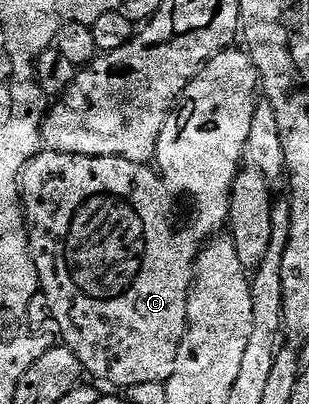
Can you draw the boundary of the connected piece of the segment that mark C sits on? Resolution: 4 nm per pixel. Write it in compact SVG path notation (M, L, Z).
M232 47L223 50L185 87L185 91L161 131L161 139L155 148L154 164L159 165L163 177L158 177L151 170L150 164L138 165L129 159L120 157L86 157L80 153L53 153L40 151L31 162L23 168L19 179L23 212L27 218L27 237L31 241L31 258L35 261L41 297L47 300L47 309L64 337L66 348L77 355L77 359L88 374L99 381L108 381L111 385L130 387L143 383L166 383L175 374L175 364L183 336L187 330L187 301L191 297L193 284L193 266L198 262L199 252L203 246L216 236L228 224L231 211L231 192L239 170L244 168L247 157L249 133L253 128L255 106L261 101L259 72L251 56L242 48Z

